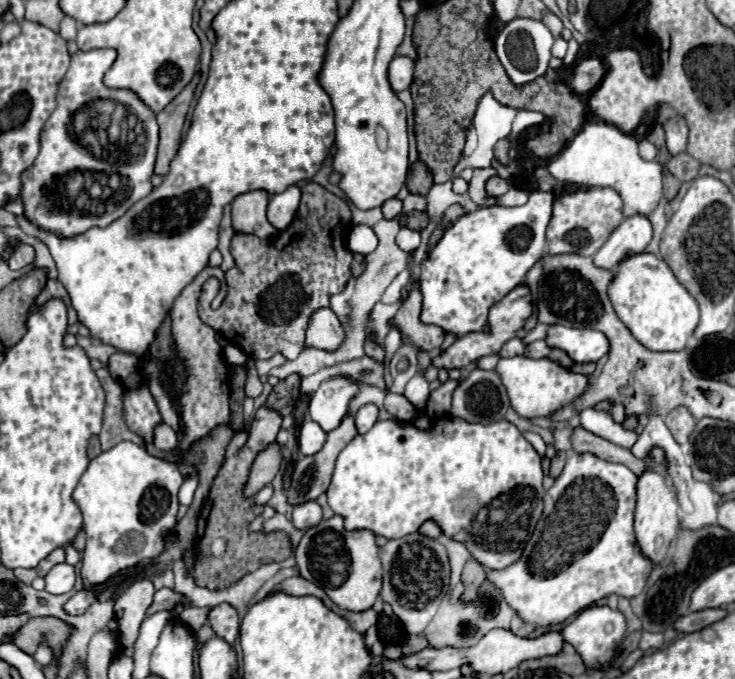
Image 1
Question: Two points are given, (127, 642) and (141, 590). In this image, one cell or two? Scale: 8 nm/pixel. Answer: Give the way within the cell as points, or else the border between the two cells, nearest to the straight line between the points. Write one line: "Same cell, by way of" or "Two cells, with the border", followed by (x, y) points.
Same cell, by way of (129, 616)

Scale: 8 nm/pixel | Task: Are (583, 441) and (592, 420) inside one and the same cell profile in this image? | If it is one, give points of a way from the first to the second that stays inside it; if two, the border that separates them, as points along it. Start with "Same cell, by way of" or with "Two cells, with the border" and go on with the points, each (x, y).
Two cells, with the border (580, 425), (586, 431), (594, 433), (598, 437), (603, 437), (615, 444), (628, 446)

